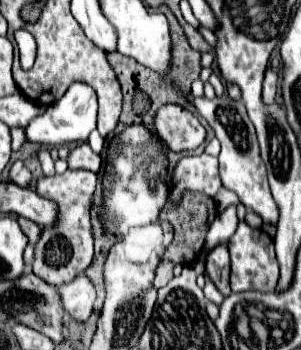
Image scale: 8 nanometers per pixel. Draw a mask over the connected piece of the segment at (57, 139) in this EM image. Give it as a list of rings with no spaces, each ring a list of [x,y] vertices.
[[[72,83],[64,97],[48,109],[34,117],[26,127],[26,141],[38,143],[46,147],[60,147],[60,145],[76,145],[88,141],[88,135],[96,129],[96,91],[84,83]]]

